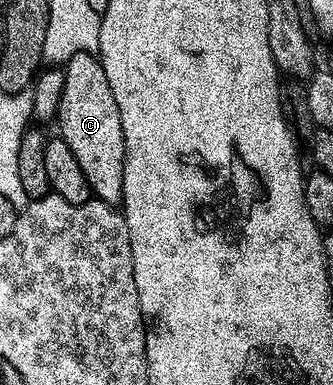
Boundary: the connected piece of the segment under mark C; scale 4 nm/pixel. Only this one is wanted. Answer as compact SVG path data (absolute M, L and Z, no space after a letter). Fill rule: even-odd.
M76 53L72 58L63 62L64 86L62 87L62 103L58 114L59 136L64 138L64 142L74 151L78 163L82 166L82 175L86 175L86 183L92 189L92 197L98 201L105 201L107 205L119 206L124 195L124 136L122 135L122 119L118 119L118 103L114 103L114 91L110 91L110 82L106 79L106 71L102 71L102 63L96 53Z

